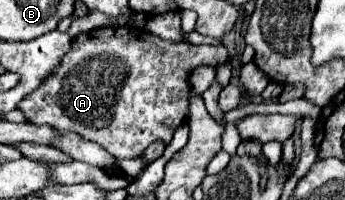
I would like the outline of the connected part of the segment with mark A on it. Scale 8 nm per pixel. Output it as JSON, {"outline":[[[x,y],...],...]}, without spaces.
{"outline":[[[100,27],[88,33],[80,33],[72,41],[70,53],[62,57],[62,65],[42,81],[36,93],[28,93],[18,109],[28,123],[50,125],[60,131],[74,131],[88,141],[102,145],[110,155],[118,159],[138,157],[152,141],[162,139],[170,143],[174,131],[188,119],[188,65],[218,65],[228,59],[224,45],[188,45],[170,43],[144,29],[136,27]]]}

